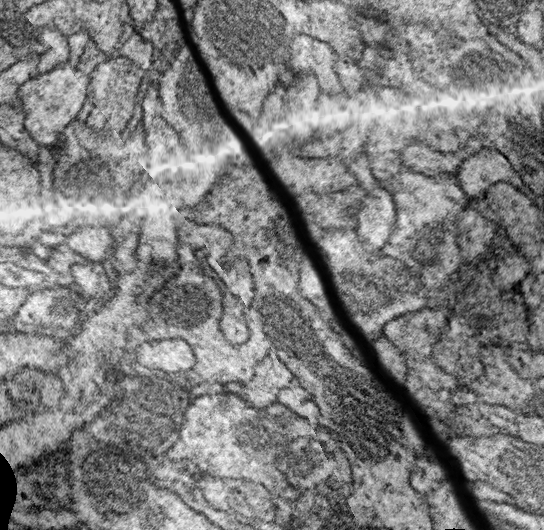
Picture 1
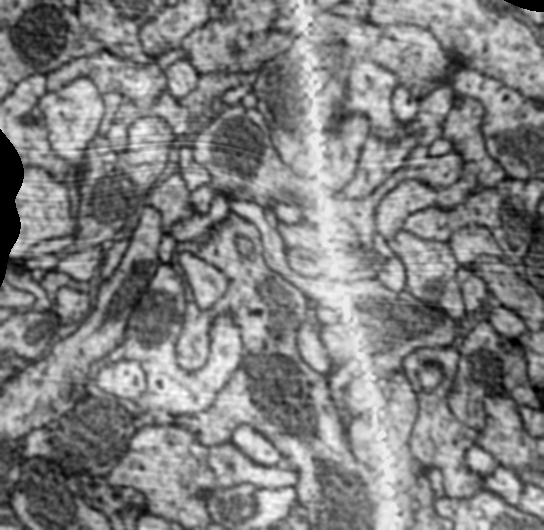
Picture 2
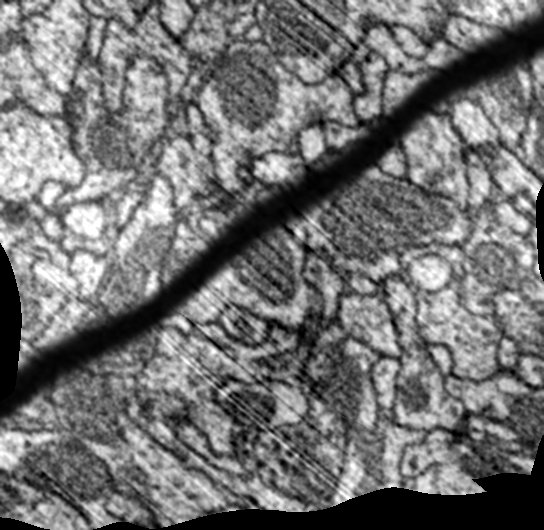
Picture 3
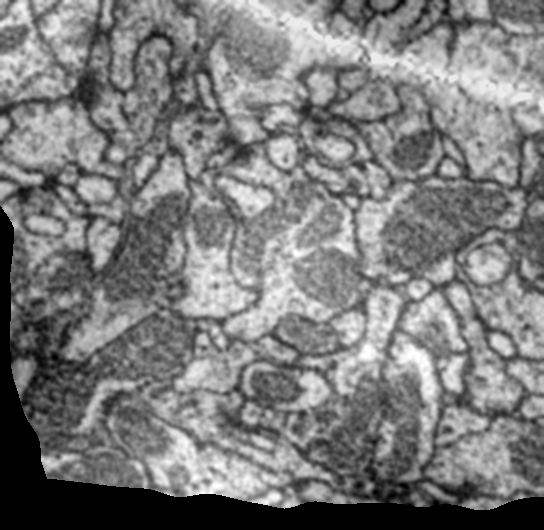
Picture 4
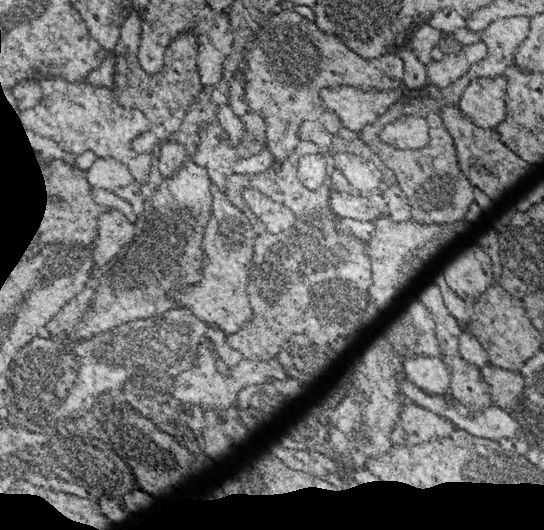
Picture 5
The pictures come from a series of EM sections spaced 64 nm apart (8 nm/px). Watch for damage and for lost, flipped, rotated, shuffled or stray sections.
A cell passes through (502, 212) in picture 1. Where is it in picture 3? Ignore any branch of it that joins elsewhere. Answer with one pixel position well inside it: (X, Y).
(508, 171)

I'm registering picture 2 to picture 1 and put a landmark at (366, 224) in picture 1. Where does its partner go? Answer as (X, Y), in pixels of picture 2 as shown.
(381, 275)

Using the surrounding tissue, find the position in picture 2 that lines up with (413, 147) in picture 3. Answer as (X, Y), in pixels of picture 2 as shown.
(417, 266)

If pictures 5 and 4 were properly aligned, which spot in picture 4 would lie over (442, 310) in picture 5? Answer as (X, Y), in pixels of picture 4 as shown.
(471, 307)

